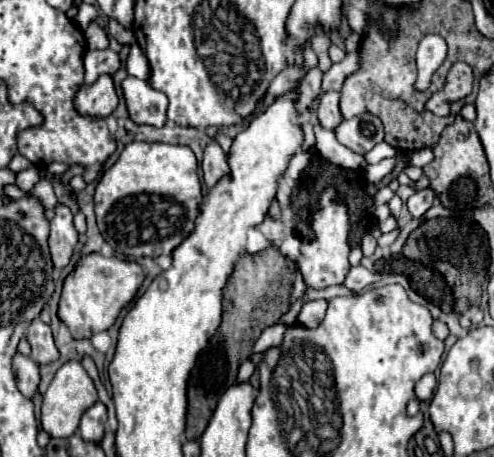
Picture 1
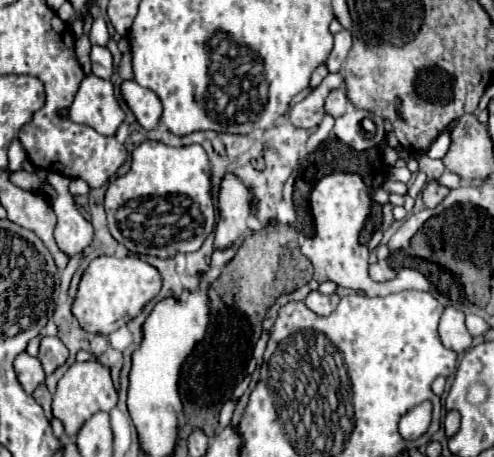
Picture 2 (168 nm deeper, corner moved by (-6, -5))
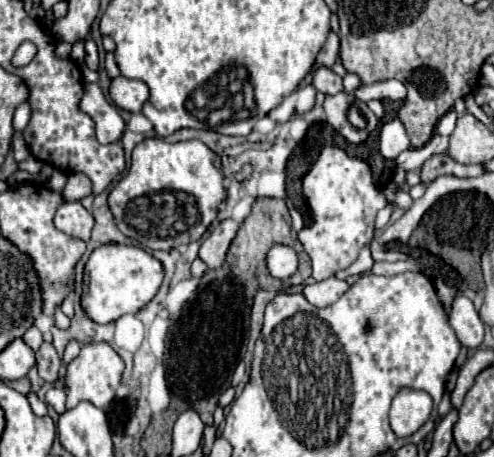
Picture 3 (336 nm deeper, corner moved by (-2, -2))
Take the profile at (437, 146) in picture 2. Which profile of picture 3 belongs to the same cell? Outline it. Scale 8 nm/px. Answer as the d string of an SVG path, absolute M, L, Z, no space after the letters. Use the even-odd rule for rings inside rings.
M452 109L452 111L448 111L442 119L440 119L440 123L438 123L438 127L436 127L436 133L440 133L440 135L450 135L452 131L454 131L454 125L456 125L456 111Z

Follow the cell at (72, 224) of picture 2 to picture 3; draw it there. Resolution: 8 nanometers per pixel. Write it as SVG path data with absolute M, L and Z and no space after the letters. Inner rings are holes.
M74 201L74 203L62 203L56 211L56 217L54 217L54 225L56 229L76 237L76 239L82 239L82 241L88 241L90 239L90 231L94 227L94 219L92 215L82 207L80 201Z

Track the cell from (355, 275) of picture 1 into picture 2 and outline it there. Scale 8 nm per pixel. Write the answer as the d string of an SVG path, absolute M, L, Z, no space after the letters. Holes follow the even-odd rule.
M370 264L370 278L374 282L386 282L386 280L392 280L394 278L394 270L390 266L380 266L380 264Z

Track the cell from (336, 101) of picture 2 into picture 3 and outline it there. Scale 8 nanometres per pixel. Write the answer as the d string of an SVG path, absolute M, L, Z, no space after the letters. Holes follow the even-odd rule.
M318 67L316 71L312 71L312 75L314 75L316 91L320 91L324 95L334 95L334 93L342 91L342 77L336 75L330 67Z

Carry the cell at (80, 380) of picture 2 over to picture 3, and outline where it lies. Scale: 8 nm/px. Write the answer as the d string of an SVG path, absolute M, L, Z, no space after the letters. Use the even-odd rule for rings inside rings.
M84 343L80 355L66 367L66 409L76 407L80 401L88 401L100 409L106 407L116 395L122 373L124 361L108 343Z

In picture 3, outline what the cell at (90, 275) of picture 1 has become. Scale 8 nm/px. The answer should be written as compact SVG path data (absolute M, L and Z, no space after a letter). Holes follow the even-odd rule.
M106 243L92 251L86 263L82 307L96 323L112 323L128 313L138 313L160 289L164 277L162 263L148 251L134 245Z

